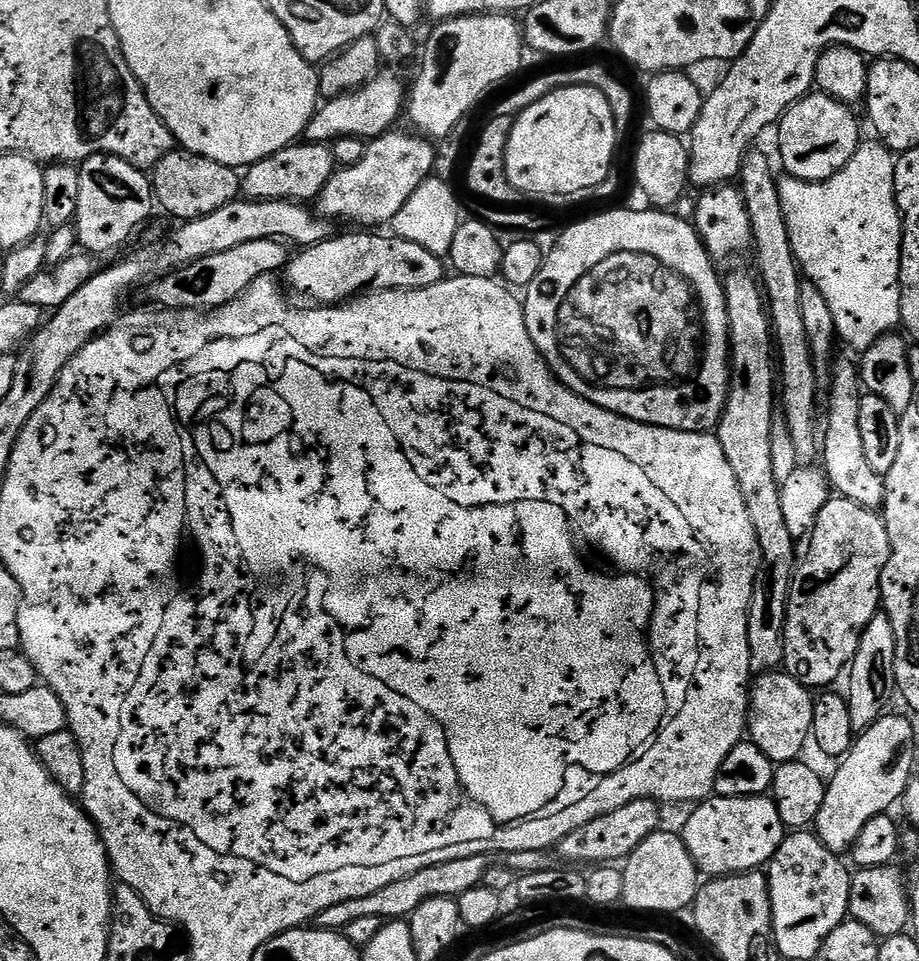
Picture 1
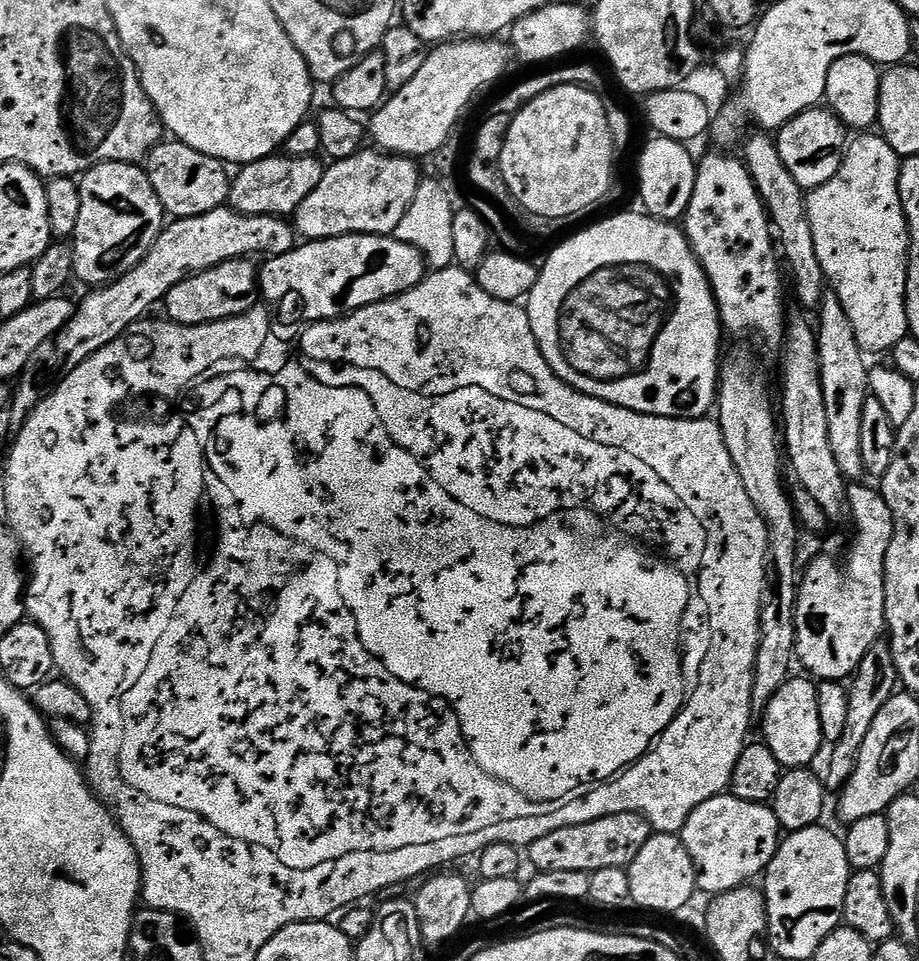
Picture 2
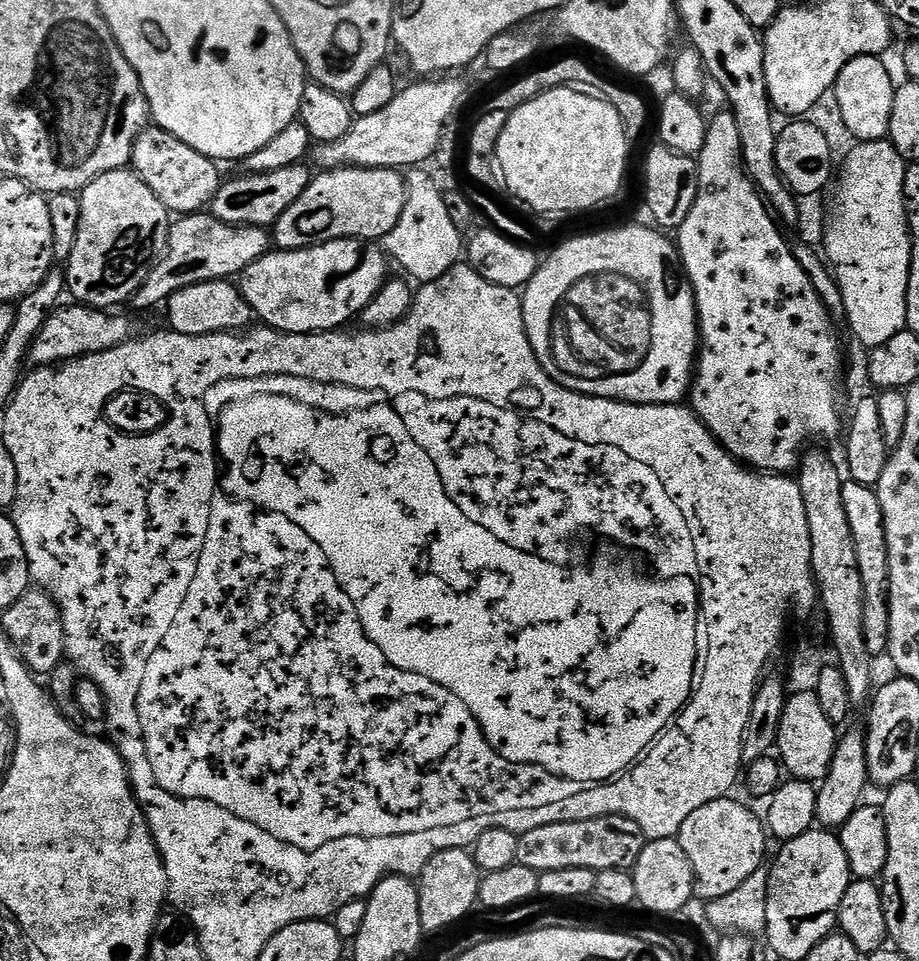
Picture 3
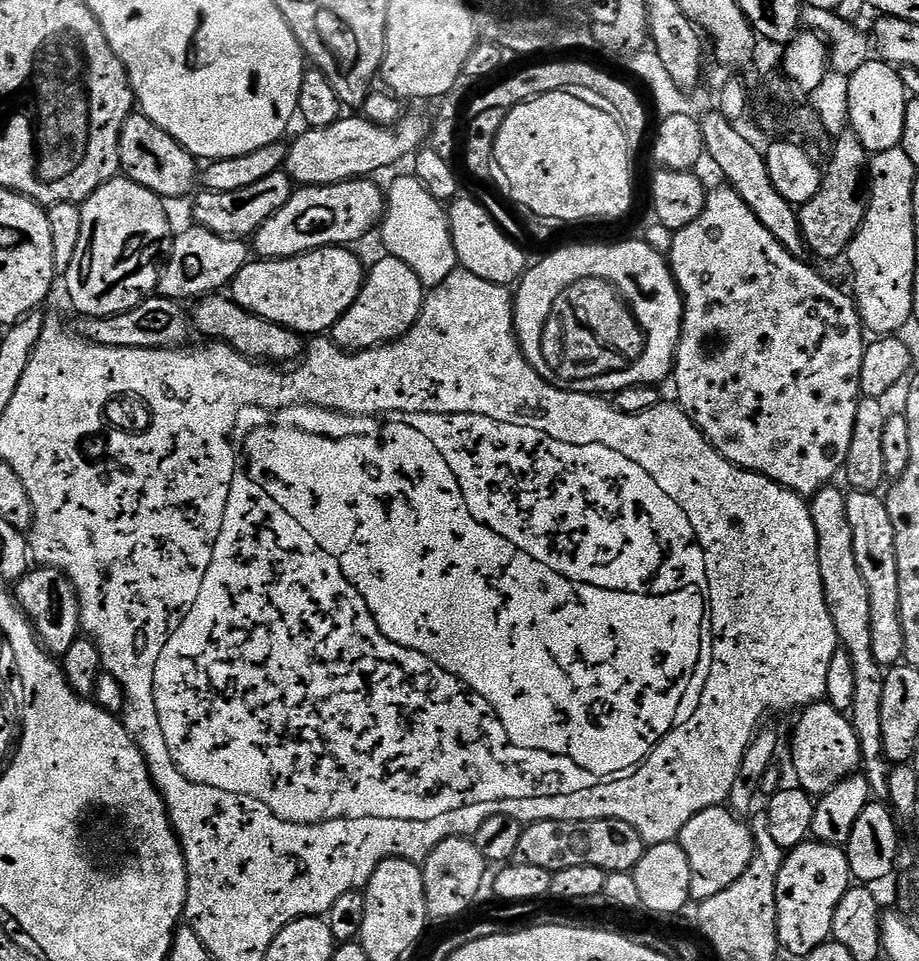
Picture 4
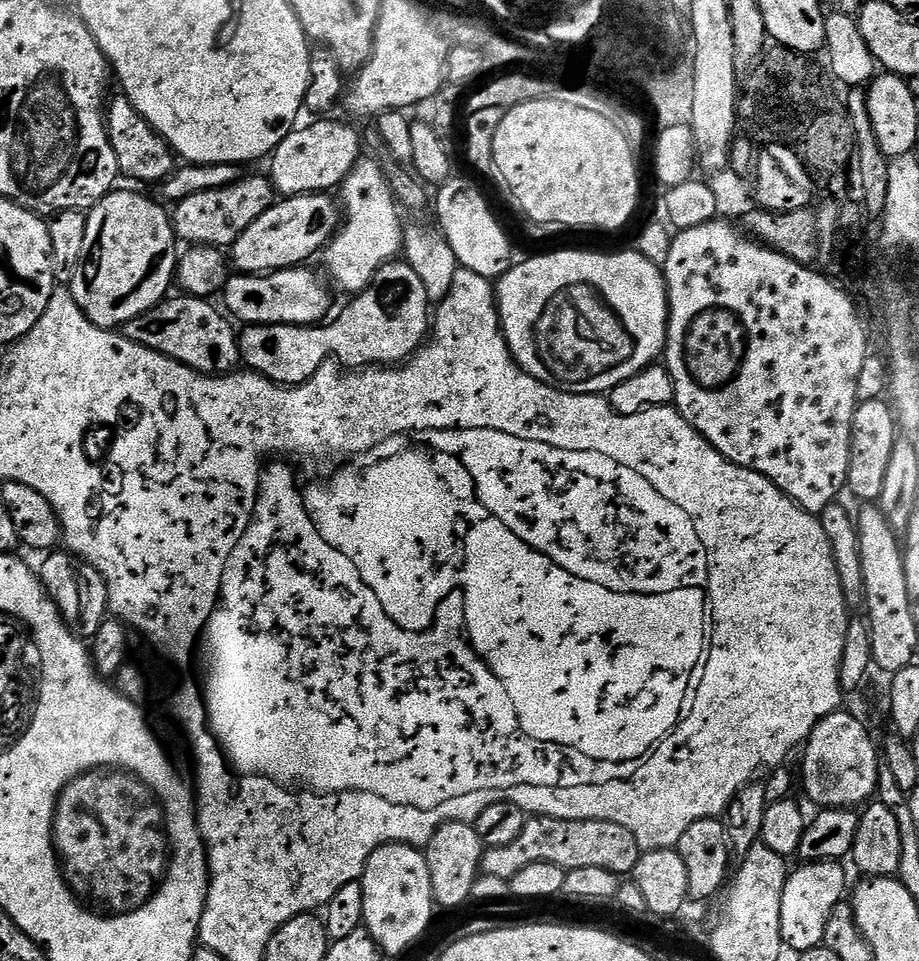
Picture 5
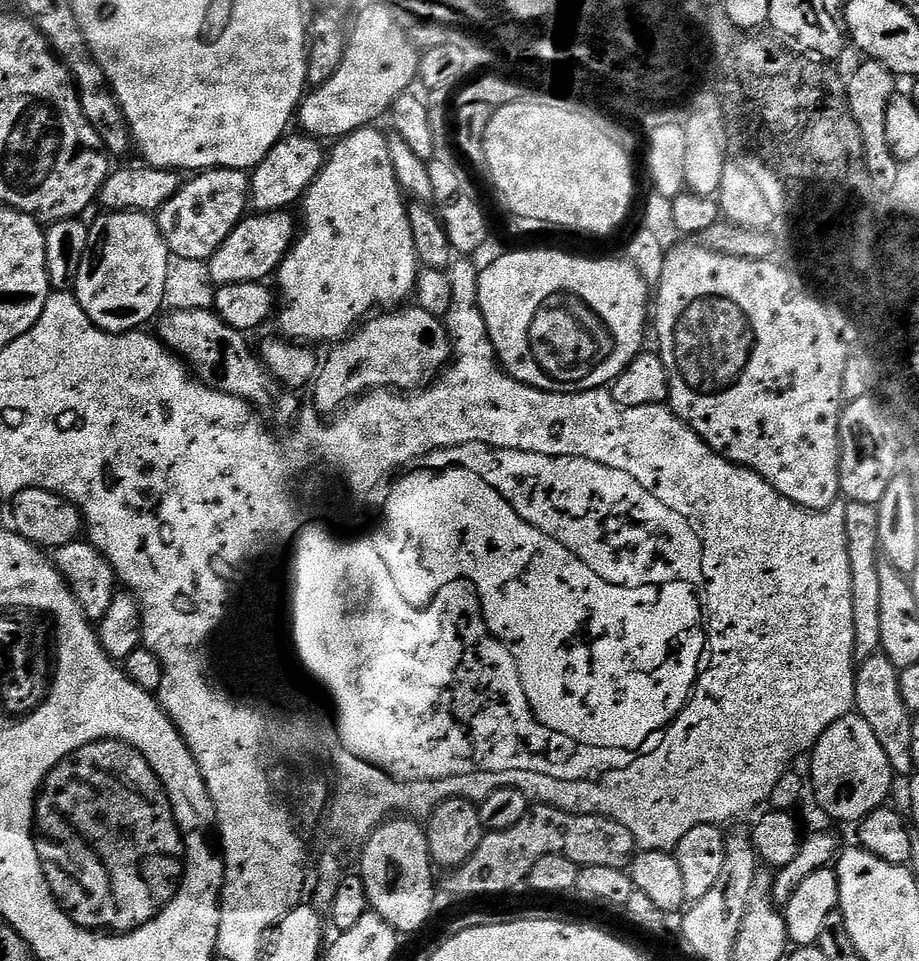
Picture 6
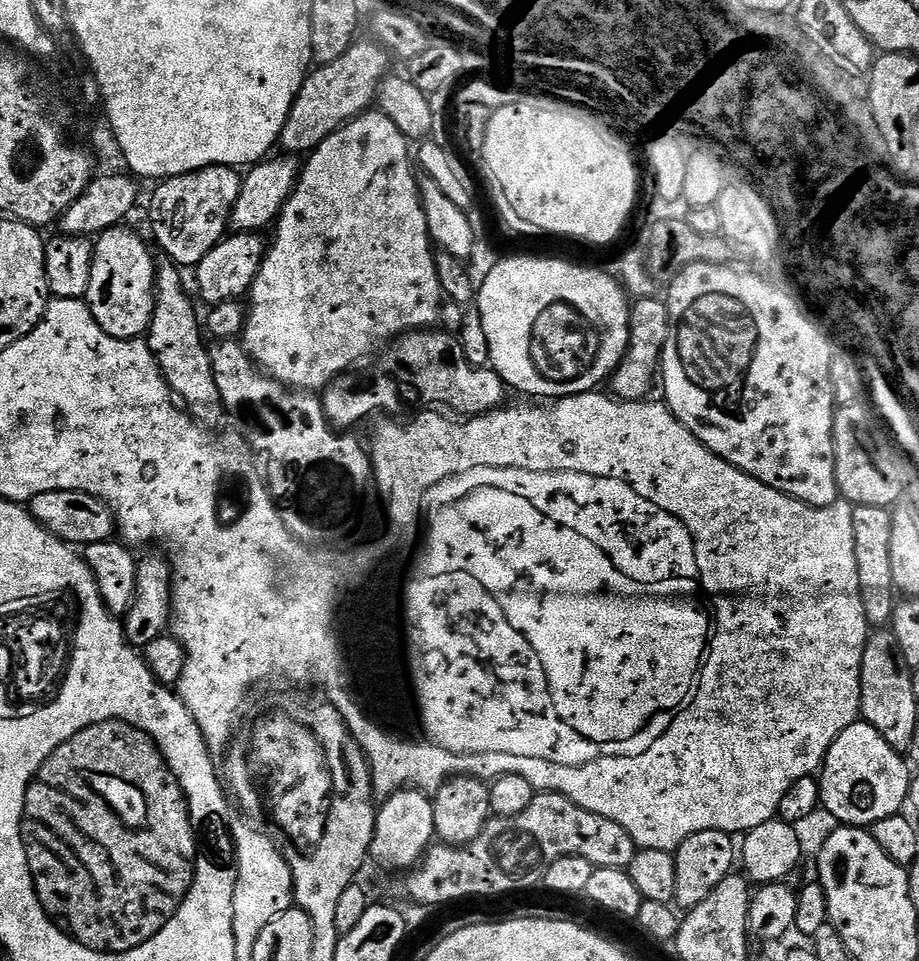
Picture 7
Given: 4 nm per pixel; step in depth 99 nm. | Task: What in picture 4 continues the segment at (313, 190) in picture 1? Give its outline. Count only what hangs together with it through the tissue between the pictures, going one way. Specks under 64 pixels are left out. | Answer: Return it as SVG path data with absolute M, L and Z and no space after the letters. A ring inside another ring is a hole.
M284 170L269 174L267 178L261 178L260 181L245 186L243 190L229 190L226 194L204 190L195 197L197 200L192 208L192 216L196 220L193 221L219 236L248 238L263 226L266 218L278 214L278 210L282 210L282 206L290 202L293 191L294 181Z

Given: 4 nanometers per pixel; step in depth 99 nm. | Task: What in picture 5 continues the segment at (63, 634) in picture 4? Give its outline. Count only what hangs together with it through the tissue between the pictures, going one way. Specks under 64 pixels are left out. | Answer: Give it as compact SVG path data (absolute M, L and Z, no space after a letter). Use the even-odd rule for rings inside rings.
M52 550L38 567L40 581L48 591L48 597L64 616L64 622L77 634L91 638L102 627L108 611L108 591L100 571L94 566L83 564L80 557L67 550Z

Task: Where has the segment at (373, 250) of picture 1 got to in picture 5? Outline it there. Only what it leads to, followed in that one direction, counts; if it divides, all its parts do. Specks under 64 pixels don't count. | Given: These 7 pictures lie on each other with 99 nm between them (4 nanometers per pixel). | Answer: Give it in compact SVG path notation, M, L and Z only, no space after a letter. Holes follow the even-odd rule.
M306 266L264 273L261 276L232 274L222 289L225 304L223 307L233 321L241 320L241 325L244 326L250 324L316 326L325 319L323 316L327 314L328 307L332 304L332 296L328 293L329 285L321 280Z

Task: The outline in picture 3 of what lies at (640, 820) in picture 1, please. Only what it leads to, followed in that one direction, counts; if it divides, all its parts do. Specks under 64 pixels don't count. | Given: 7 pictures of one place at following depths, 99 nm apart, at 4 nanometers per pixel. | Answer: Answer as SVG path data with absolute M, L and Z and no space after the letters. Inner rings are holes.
M599 816L582 822L554 822L550 826L538 826L538 830L519 833L519 838L516 863L538 873L550 870L630 870L638 862L638 854L642 854L646 843L642 826L625 816Z

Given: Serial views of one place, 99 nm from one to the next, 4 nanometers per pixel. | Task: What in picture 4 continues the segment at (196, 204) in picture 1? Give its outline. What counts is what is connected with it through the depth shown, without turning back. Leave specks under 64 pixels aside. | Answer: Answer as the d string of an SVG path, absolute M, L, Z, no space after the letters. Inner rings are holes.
M133 114L126 118L118 142L118 154L120 155L120 172L127 179L138 182L138 186L146 186L146 190L150 190L155 196L165 201L180 200L188 195L191 197L197 191L197 157L186 151L171 134L162 130L162 126L155 124L149 116Z

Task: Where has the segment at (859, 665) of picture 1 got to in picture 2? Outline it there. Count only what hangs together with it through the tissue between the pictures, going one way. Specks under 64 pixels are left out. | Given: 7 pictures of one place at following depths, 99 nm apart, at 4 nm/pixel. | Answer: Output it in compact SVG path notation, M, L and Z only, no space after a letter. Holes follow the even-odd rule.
M877 642L866 654L866 658L862 658L860 667L856 669L850 680L848 688L850 710L846 717L846 730L842 733L842 738L838 738L838 742L830 748L832 757L828 760L828 776L826 775L826 784L829 789L842 789L852 777L858 766L858 754L862 750L862 742L866 742L870 725L874 722L874 718L878 718L878 710L882 710L882 706L886 706L886 702L890 697L897 695L897 692L898 677L892 649L887 643Z

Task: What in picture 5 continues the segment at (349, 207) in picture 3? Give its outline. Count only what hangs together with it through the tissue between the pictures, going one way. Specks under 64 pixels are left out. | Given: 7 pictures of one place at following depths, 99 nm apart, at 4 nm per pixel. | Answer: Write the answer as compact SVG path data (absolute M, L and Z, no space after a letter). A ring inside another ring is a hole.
M309 194L290 196L272 204L266 214L250 222L250 226L246 226L246 230L242 230L239 238L230 245L231 267L246 276L261 276L307 265L307 260L323 249L342 223L341 209L332 198L328 194Z

